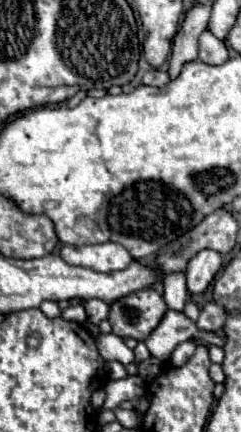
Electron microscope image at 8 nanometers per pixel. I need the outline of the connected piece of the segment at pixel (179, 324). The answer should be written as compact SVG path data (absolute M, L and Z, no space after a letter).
M169 309L165 313L163 321L151 333L151 337L145 339L145 345L153 357L167 361L179 343L189 341L189 339L199 339L199 333L201 331L197 329L197 325L189 317Z

